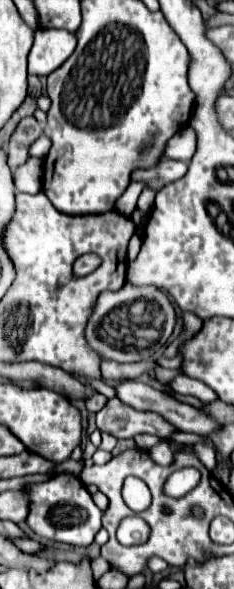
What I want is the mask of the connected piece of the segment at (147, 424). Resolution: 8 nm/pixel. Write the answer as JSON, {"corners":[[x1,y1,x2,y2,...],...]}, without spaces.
{"corners":[[119,398,109,400,105,408,97,412,97,428,101,432,113,434,115,438,133,438,143,432,161,438,171,438,173,434,179,432,161,416,155,416,153,412,139,412,123,404]]}

